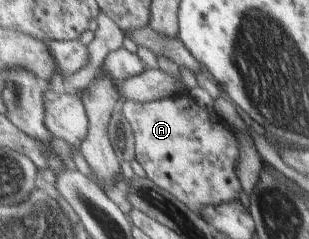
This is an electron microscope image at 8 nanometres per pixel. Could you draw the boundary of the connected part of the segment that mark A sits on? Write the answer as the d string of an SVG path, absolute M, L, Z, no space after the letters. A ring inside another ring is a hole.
M189 94L170 96L147 103L128 99L121 105L122 113L129 120L135 134L136 160L143 168L148 180L168 191L198 216L201 216L199 210L206 205L238 199L240 183L232 170L238 154L236 139L232 132L228 132L220 124L221 118L214 111L200 108Z

